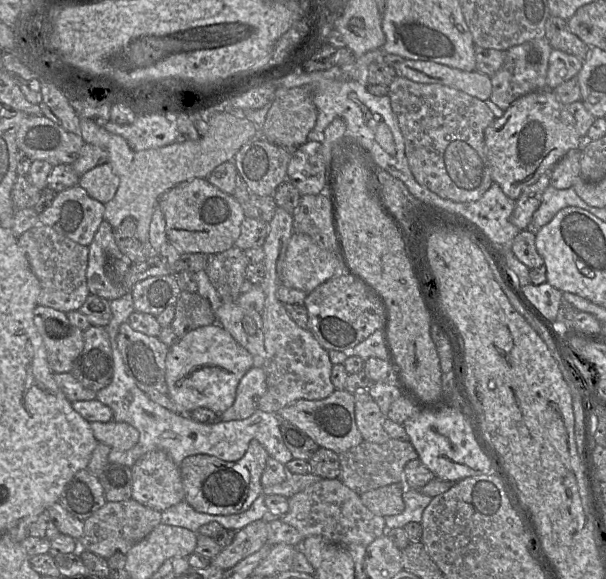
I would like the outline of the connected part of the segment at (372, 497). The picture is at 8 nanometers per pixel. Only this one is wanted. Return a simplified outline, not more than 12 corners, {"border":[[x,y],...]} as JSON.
{"border":[[404,483],[360,495],[375,515],[392,516],[405,509]]}

